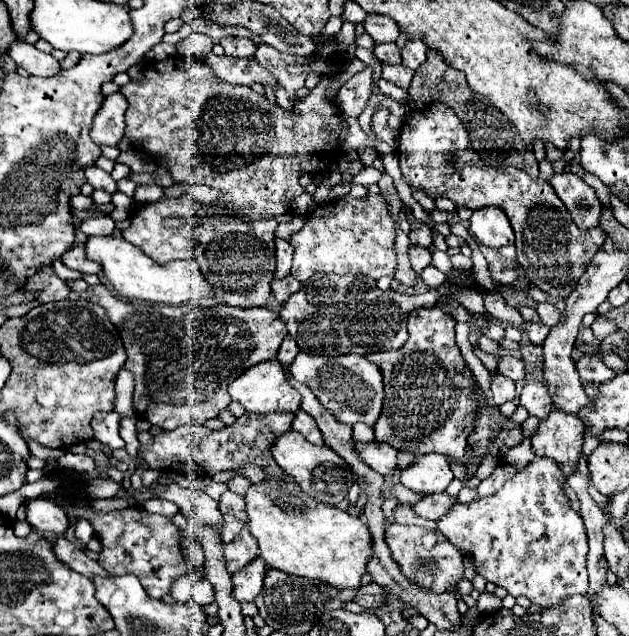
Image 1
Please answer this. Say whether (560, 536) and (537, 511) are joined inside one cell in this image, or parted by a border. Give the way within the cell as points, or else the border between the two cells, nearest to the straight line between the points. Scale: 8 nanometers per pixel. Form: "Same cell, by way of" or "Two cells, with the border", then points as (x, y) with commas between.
Same cell, by way of (546, 519)

